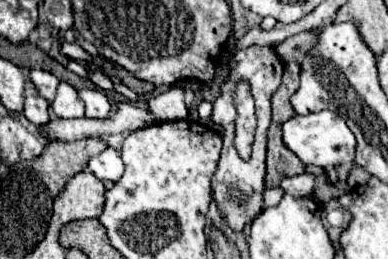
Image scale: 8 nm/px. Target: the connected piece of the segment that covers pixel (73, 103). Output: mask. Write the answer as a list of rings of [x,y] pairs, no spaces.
[[[62,81],[58,85],[56,99],[52,103],[52,111],[56,113],[56,117],[62,117],[62,119],[84,117],[84,101],[80,101],[78,91],[72,85]]]

